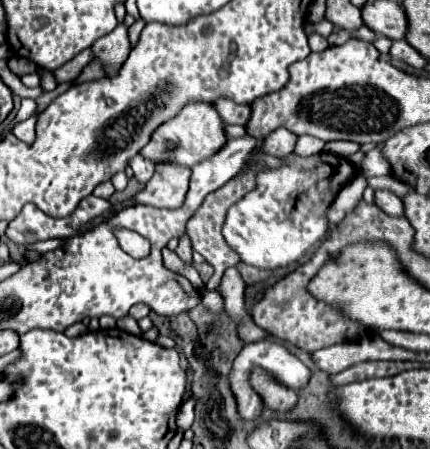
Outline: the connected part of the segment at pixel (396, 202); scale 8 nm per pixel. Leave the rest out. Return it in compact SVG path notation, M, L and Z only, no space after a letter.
M377 189L375 191L375 203L387 213L387 215L403 215L403 203L401 199L387 191L387 189Z

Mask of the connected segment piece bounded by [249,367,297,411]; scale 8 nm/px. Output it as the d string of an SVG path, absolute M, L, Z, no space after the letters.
M259 367L251 369L249 383L263 397L263 401L275 411L287 411L297 403L297 393L285 387L283 383L277 383L277 379L273 379L273 375L269 375L269 371L265 369Z

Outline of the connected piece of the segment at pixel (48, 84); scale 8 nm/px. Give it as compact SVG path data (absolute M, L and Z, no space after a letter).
M39 67L37 73L41 75L41 89L43 91L53 91L57 87L57 79L53 79L53 71Z

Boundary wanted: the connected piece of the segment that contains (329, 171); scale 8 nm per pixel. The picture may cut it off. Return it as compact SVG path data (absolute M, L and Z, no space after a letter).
M291 153L283 157L283 161L285 165L281 169L273 171L265 169L257 175L257 187L229 209L227 221L223 225L223 237L241 255L241 261L259 269L287 267L293 261L301 261L313 245L321 243L329 231L329 221L325 219L325 211L333 203L333 193L355 177L355 167L351 167L351 163L343 157L337 157L337 177L335 177L335 167L321 161L319 155L297 157L295 153Z

